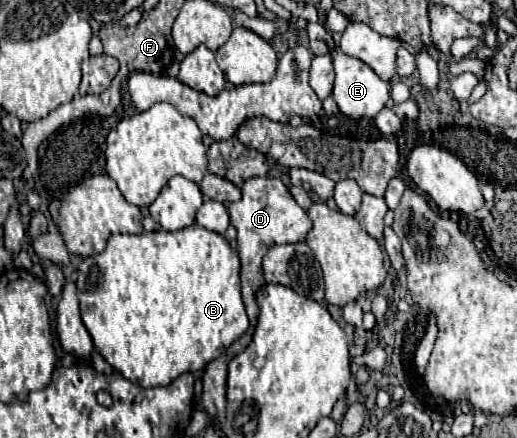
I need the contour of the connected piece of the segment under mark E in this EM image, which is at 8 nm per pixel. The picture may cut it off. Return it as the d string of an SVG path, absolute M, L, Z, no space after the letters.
M340 47L334 48L330 55L333 60L334 69L336 69L336 81L334 81L334 91L332 97L338 105L338 109L350 117L350 119L360 119L360 117L376 117L380 109L388 103L390 99L390 83L382 81L366 63L360 59L348 57L340 51Z

